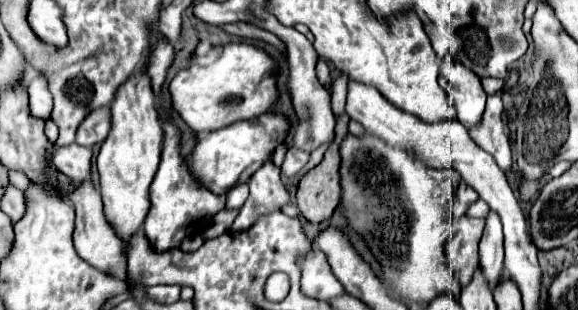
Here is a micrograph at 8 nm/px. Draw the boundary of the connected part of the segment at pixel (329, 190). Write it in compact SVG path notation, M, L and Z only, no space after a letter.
M342 127L340 135L336 135L334 143L324 153L320 165L308 171L298 183L296 203L302 217L310 223L328 221L334 209L340 203L340 185L338 185L338 145L342 137L348 133L348 127Z

